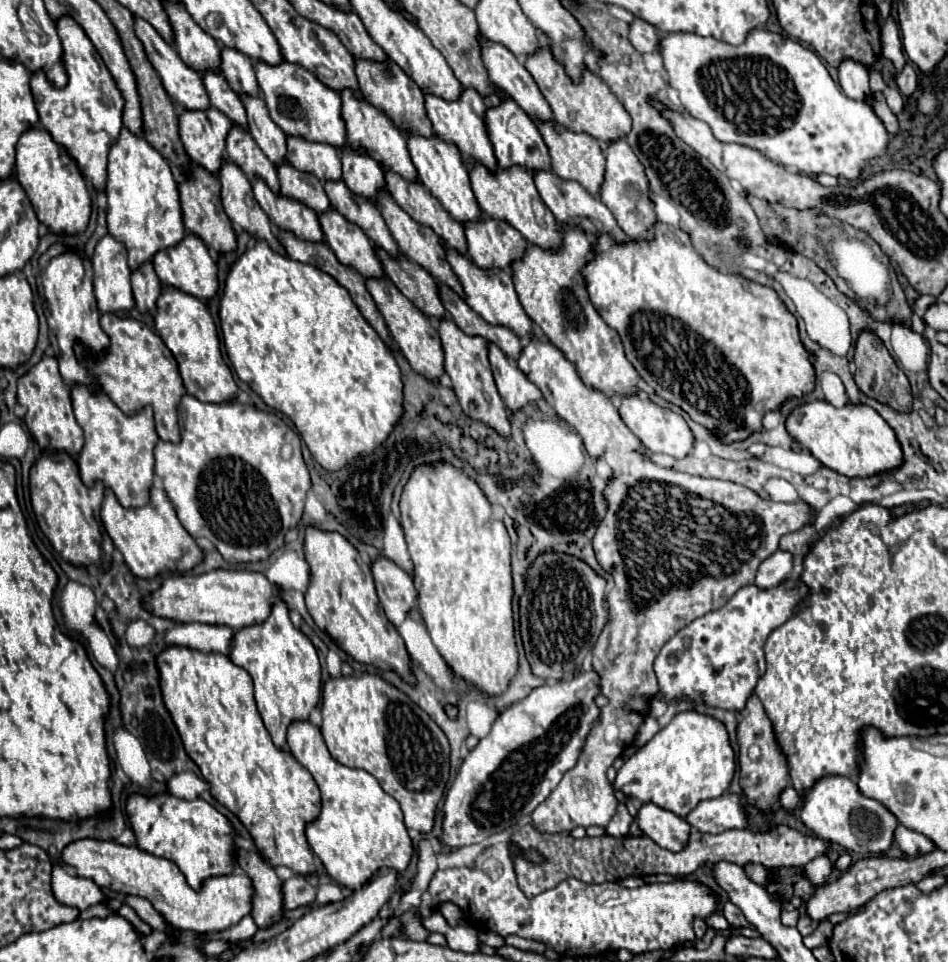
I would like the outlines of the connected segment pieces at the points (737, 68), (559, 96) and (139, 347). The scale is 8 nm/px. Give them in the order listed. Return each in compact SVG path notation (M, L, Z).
M758 28L750 30L742 46L732 46L688 32L668 32L660 36L658 50L664 60L666 82L678 92L680 104L690 116L706 122L720 142L750 146L788 170L810 176L832 174L848 180L856 180L864 164L886 152L888 132L874 110L866 102L844 96L822 60L788 36Z
M540 46L540 50L536 54L526 56L524 66L536 80L540 92L548 100L548 104L554 112L554 118L560 126L564 126L572 132L590 134L592 138L596 138L598 142L604 142L604 144L626 138L626 134L630 132L630 126L632 126L630 114L624 110L624 106L618 102L618 98L610 92L610 88L602 82L602 78L598 78L594 72L586 70L582 82L572 84L564 72L564 68L552 58L548 46Z
M102 314L100 326L108 334L112 346L98 358L86 358L84 348L78 344L76 354L92 372L102 390L112 398L112 402L128 416L140 412L146 404L154 410L156 432L166 442L180 442L178 426L178 402L186 388L178 370L178 362L166 348L162 338L134 318L120 318L116 314Z

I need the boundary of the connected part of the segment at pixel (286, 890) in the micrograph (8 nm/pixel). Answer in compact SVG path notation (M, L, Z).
M292 876L282 882L284 910L296 910L316 900L316 888L304 876Z

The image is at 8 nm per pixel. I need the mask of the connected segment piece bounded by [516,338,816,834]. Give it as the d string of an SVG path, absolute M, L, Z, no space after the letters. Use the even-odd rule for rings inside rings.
M538 338L528 340L516 364L526 374L526 378L530 378L530 382L540 388L546 402L558 412L558 416L566 420L570 426L574 426L574 430L580 434L584 442L586 452L592 458L606 460L612 468L610 484L604 490L604 498L608 502L606 518L602 518L592 538L592 548L598 564L602 566L604 572L608 572L614 578L614 588L606 598L608 622L592 652L594 670L602 678L600 682L602 694L610 700L610 704L602 708L600 722L592 728L578 764L564 774L564 778L552 790L546 802L542 802L542 806L538 806L532 812L534 828L544 834L568 832L576 826L604 828L616 814L618 806L614 790L606 778L606 770L632 744L642 720L648 714L648 700L654 694L658 694L658 680L652 664L660 648L678 630L694 622L694 618L700 618L708 612L722 608L742 586L752 584L758 566L772 552L778 550L780 538L784 534L802 530L806 524L814 524L816 512L800 498L794 502L774 502L760 498L754 490L728 480L698 478L654 464L652 460L646 458L642 442L622 422L618 406L612 404L612 400L602 392L588 388L580 380L576 366L552 342L542 342ZM666 484L680 486L682 490L686 490L686 498L664 498ZM704 500L716 504L718 510L704 510L704 506L700 506L704 504Z

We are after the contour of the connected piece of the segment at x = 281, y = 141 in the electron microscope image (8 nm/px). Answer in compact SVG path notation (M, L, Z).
M240 96L246 112L248 112L248 128L260 150L270 158L274 166L280 166L286 162L286 134L278 130L278 126L272 122L270 112L266 110L266 102L262 98L252 96Z

